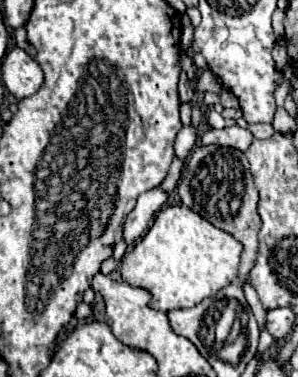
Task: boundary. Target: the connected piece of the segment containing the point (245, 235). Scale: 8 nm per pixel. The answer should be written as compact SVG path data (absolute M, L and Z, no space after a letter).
M218 145L196 147L188 157L186 169L182 171L182 179L178 183L178 195L186 207L190 207L192 211L208 219L218 229L228 231L244 245L240 257L240 275L238 275L240 281L244 281L256 263L258 231L262 227L262 221L256 211L258 191L252 181L246 155L236 149L232 153L232 149L218 147Z

